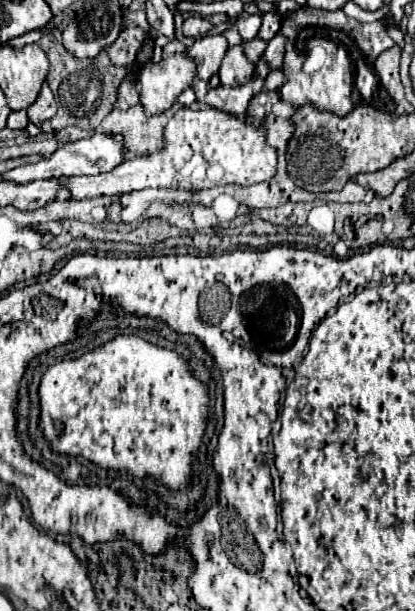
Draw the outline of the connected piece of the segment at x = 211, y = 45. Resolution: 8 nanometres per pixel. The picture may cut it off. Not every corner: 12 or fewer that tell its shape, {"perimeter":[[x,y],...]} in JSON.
{"perimeter":[[213,34],[195,40],[187,52],[197,76],[209,80],[219,72],[227,38]]}

